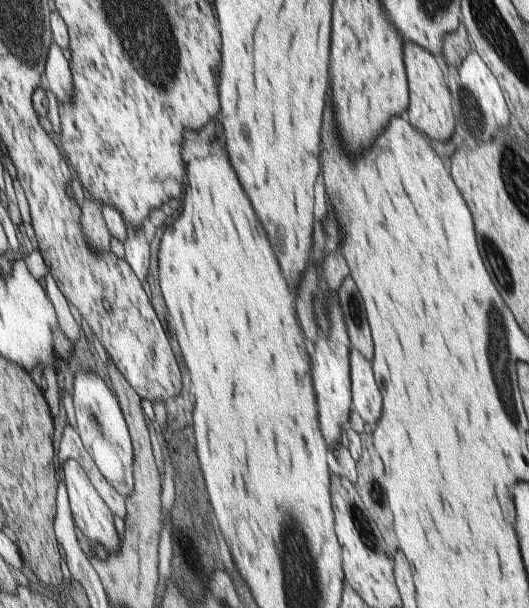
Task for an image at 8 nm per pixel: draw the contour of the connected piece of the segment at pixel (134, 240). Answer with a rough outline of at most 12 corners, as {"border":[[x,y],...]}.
{"border":[[129,231],[124,259],[142,282],[150,276],[150,242]]}

